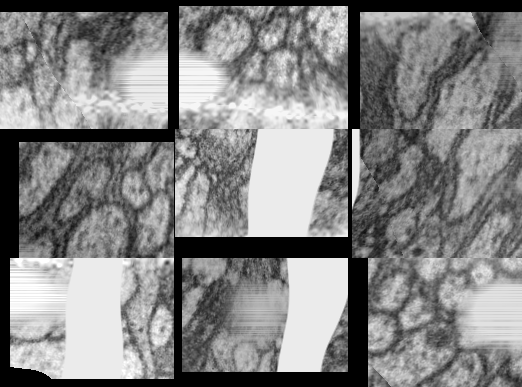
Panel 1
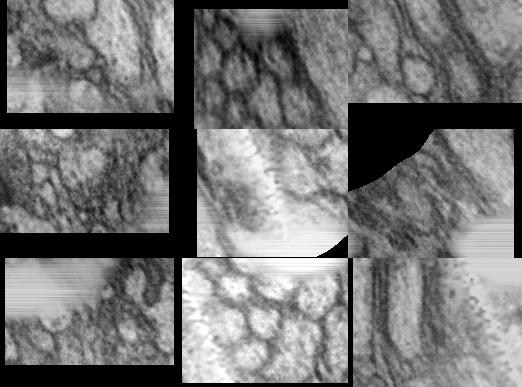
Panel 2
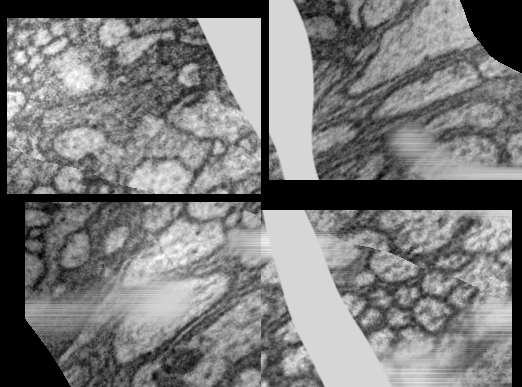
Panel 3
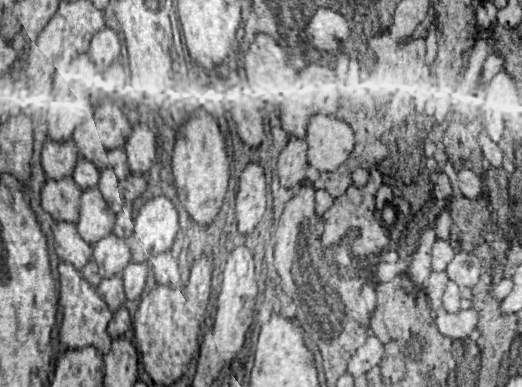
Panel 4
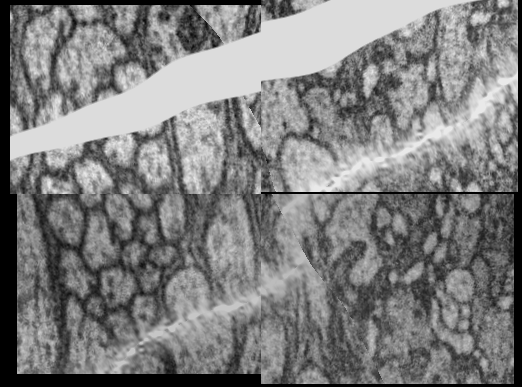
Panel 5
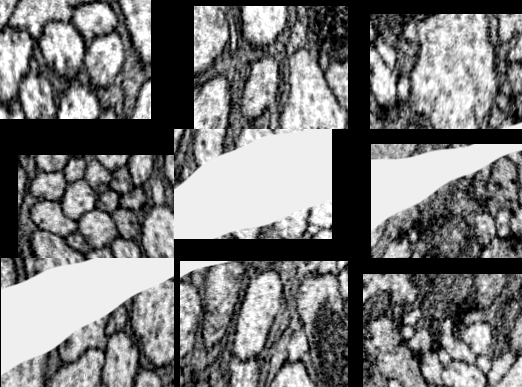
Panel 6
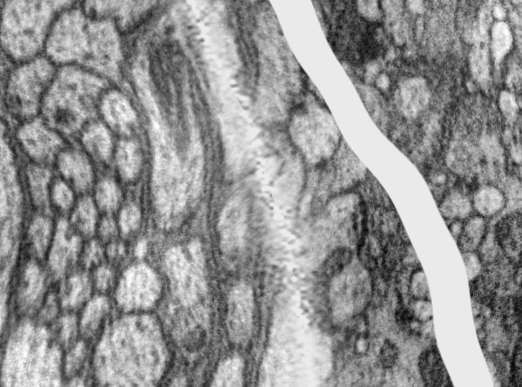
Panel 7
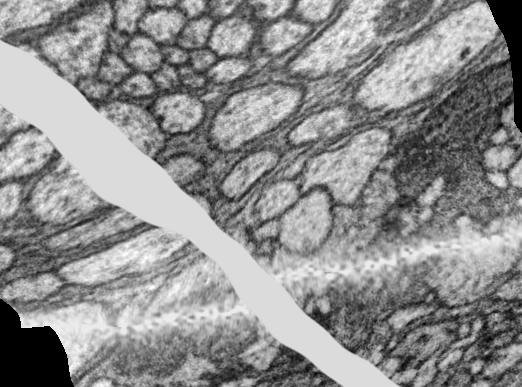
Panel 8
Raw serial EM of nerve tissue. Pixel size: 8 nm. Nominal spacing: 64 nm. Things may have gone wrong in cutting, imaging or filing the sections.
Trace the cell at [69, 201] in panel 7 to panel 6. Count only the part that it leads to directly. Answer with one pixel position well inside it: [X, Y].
[75, 168]

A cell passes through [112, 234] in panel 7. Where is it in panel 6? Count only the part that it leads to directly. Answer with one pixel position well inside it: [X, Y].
[120, 180]

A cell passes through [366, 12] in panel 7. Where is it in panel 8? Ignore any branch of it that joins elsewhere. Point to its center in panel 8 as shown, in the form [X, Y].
[501, 159]

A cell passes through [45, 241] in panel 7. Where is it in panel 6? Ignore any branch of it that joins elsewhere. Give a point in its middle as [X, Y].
[49, 187]

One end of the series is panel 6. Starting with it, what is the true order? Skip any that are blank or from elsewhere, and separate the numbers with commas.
6, 8, 4, 5, 2, 3, 1, 7

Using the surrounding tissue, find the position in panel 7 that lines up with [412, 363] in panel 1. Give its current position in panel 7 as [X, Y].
[70, 90]

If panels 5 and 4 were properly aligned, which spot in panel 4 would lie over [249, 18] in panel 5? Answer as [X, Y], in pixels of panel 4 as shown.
[238, 31]

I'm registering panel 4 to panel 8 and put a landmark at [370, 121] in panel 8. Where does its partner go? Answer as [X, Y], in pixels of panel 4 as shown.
[238, 54]

